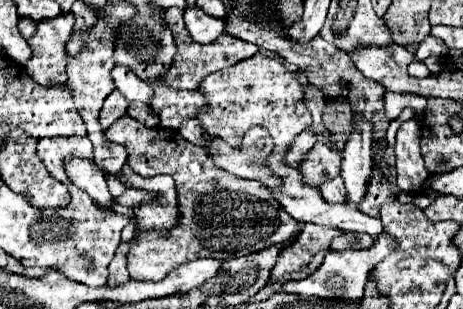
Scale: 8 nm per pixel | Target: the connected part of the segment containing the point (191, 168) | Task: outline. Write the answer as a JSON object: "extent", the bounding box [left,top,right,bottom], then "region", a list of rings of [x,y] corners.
{"extent":[104,114,300,282],"region":[[[124,114],[106,128],[104,134],[128,150],[128,164],[136,174],[144,178],[168,174],[174,178],[178,192],[178,224],[174,224],[166,236],[158,236],[158,232],[138,232],[136,228],[128,252],[128,272],[132,280],[158,282],[180,264],[198,258],[232,260],[234,256],[248,256],[300,234],[300,222],[272,198],[270,188],[216,168],[206,148],[190,144],[178,130],[162,126],[146,128]]]}

